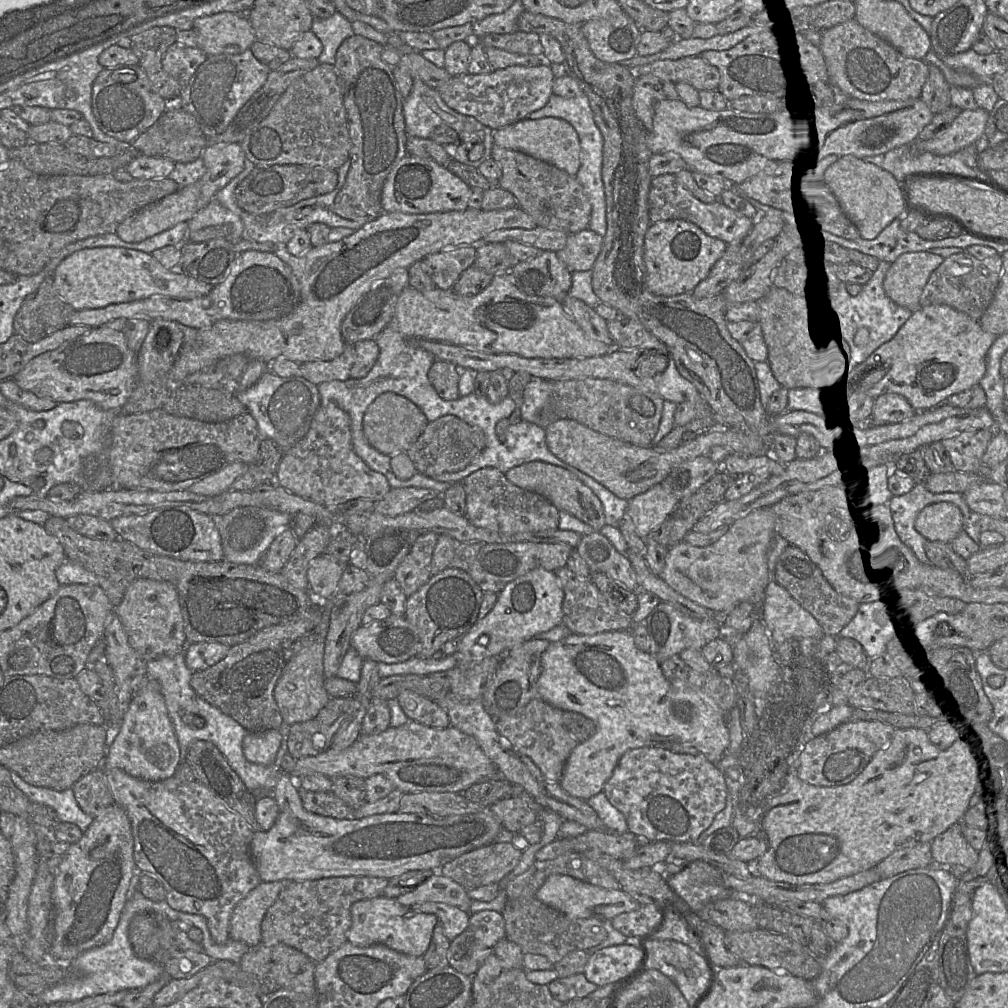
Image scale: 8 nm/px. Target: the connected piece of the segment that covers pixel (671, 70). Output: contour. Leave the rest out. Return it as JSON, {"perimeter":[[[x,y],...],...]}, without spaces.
{"perimeter":[[[689,56],[677,60],[659,60],[631,69],[635,79],[653,75],[662,82],[685,82],[697,91],[718,90],[720,72],[701,56]]]}

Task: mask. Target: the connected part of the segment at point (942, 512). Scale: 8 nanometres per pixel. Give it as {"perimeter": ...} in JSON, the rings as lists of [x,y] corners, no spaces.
{"perimeter":[[[938,502],[924,507],[918,513],[914,526],[928,541],[951,543],[963,530],[964,518],[954,504]]]}

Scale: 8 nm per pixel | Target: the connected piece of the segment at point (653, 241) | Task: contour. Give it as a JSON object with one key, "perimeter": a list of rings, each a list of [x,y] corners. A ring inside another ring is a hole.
{"perimeter":[[[665,220],[652,223],[645,234],[643,252],[647,289],[662,296],[691,293],[707,277],[726,248],[724,241],[708,236],[689,221]]]}

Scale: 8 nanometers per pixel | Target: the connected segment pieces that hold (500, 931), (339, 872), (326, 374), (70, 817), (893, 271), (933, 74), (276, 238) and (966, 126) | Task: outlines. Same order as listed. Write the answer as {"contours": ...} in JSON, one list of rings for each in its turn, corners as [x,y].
{"contours":[[[[481,910],[470,914],[467,928],[450,941],[448,964],[460,973],[472,977],[494,947],[506,937],[502,913]]],[[[280,767],[273,798],[279,807],[274,825],[267,831],[255,831],[250,844],[252,859],[263,882],[317,880],[329,877],[371,876],[390,879],[413,870],[438,871],[447,861],[495,842],[503,828],[489,810],[478,813],[433,818],[414,813],[388,813],[361,819],[334,819],[305,810],[295,780]]],[[[345,341],[343,352],[332,360],[316,360],[300,364],[299,375],[319,385],[332,380],[351,378],[351,367],[355,360],[353,344]]],[[[12,771],[11,779],[15,786],[28,797],[30,802],[51,808],[60,822],[75,824],[83,834],[92,824],[94,818],[81,810],[73,789],[55,791],[49,788],[33,786]]],[[[929,251],[902,254],[885,276],[883,288],[886,295],[897,305],[916,310],[920,298],[932,272],[944,258]]],[[[928,65],[928,69],[928,78],[922,88],[920,99],[934,114],[938,114],[951,106],[951,85],[938,67]]],[[[349,157],[345,161],[345,163],[337,170],[338,183],[336,188],[332,192],[302,200],[292,206],[277,209],[269,214],[254,215],[241,209],[238,206],[235,198],[236,187],[255,168],[254,164],[249,159],[246,159],[244,163],[244,169],[239,174],[237,174],[222,190],[217,192],[214,198],[222,206],[229,209],[242,219],[243,238],[254,240],[257,242],[273,242],[278,245],[285,245],[285,248],[287,248],[287,243],[291,240],[291,238],[295,235],[297,231],[307,229],[309,225],[317,222],[324,223],[331,228],[346,227],[357,231],[360,227],[367,223],[367,221],[369,220],[368,217],[362,217],[359,219],[346,219],[337,215],[333,211],[335,198],[346,182],[351,164],[352,161]]],[[[984,109],[962,110],[951,125],[929,140],[916,140],[918,152],[929,152],[938,156],[956,153],[963,148],[983,141],[989,118]]]]}

